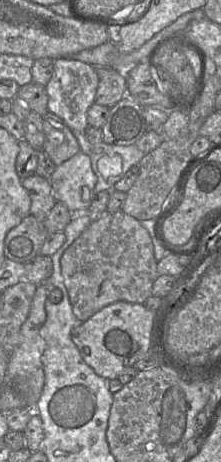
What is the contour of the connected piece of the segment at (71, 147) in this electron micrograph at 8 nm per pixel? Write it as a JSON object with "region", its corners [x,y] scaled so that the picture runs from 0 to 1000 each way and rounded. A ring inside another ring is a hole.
{"region":[[[217,240],[190,258],[195,323],[253,359],[362,329],[344,297],[271,253]]]}

